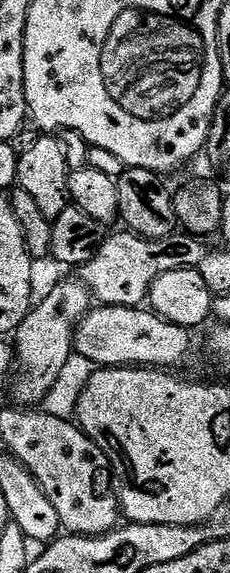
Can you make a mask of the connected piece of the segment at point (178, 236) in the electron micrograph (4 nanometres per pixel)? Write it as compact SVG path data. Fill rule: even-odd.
M128 230L120 231L114 236L113 233L106 235L96 254L79 268L81 283L88 288L90 297L101 306L114 304L136 308L144 305L159 274L167 274L167 270L200 269L207 255L206 241L200 236L190 236L184 230L172 232L170 236L158 240L148 240Z

